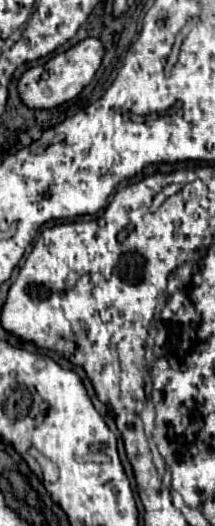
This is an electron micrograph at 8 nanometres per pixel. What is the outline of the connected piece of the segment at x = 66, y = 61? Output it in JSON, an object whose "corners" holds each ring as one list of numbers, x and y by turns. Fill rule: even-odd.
{"corners":[[84,39,72,49,54,55,50,61,44,65,28,69,20,81,18,81,18,97,28,109,54,109,60,107,62,103,74,99,94,77,102,63,104,47,98,39]]}

